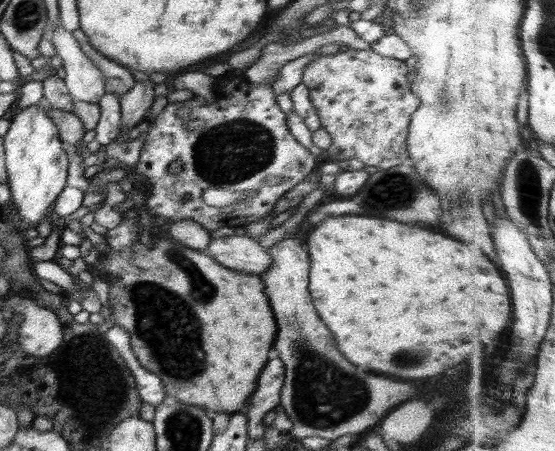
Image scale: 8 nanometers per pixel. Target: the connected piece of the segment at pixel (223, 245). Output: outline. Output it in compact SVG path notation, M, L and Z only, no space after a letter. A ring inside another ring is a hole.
M232 235L211 239L205 251L218 264L259 277L271 268L272 257L259 241L250 237Z

